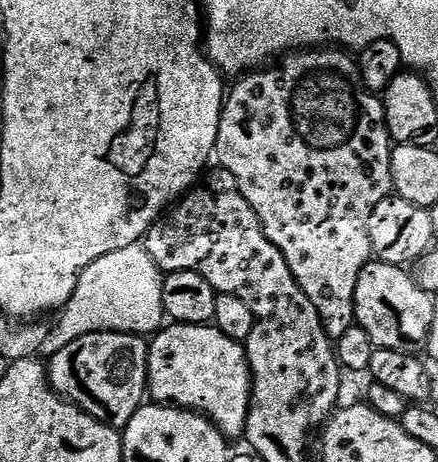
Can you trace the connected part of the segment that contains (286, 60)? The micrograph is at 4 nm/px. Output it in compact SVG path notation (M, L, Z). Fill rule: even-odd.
M310 47L305 51L291 51L281 58L279 65L259 68L239 76L234 86L229 86L222 103L220 127L214 144L214 157L221 168L231 173L238 180L238 190L248 199L252 211L260 219L266 238L284 255L292 275L298 286L312 299L312 307L322 320L324 331L331 339L344 335L356 324L354 319L354 300L356 299L356 283L360 279L360 271L372 260L370 236L368 235L368 219L372 219L372 211L382 200L391 196L392 183L392 142L390 132L386 130L386 107L383 98L377 93L368 93L362 88L355 58L349 52L338 47Z

